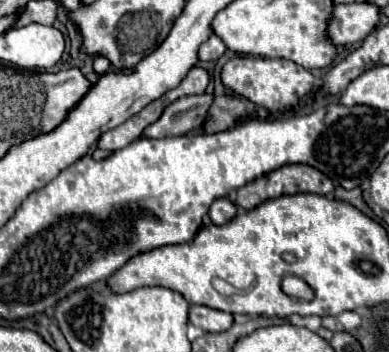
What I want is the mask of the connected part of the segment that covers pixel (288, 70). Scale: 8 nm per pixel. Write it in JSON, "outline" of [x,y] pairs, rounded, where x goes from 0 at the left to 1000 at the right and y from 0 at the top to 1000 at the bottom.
{"outline":[[[604,159],[568,193],[568,233],[599,267],[686,307],[697,324],[738,313],[758,301],[799,250],[810,250],[810,222],[779,188],[748,170],[697,170],[697,165],[645,165],[645,159]]]}

